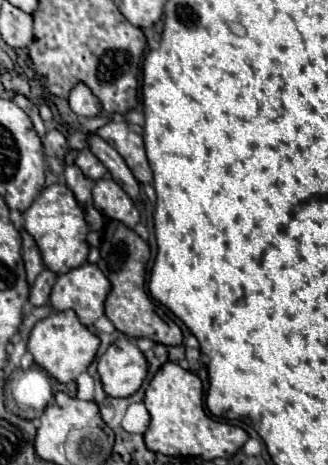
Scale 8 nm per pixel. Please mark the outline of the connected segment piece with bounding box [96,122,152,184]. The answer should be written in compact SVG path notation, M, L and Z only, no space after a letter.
M108 122L104 128L96 132L100 138L104 138L128 164L134 178L140 184L152 182L152 170L148 166L146 154L144 154L144 142L142 142L142 128L126 122Z

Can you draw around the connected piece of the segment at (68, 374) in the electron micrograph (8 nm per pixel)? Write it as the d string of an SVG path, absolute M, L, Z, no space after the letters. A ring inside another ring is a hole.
M70 310L56 312L54 316L40 320L28 336L28 352L34 356L34 362L62 384L74 382L82 372L86 372L98 352L98 344L98 336L82 326Z

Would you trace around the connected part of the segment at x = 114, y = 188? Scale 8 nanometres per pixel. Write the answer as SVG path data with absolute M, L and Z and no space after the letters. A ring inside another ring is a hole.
M102 178L94 182L92 200L96 210L112 220L124 222L128 228L134 228L140 220L140 212L134 206L132 198L112 178Z

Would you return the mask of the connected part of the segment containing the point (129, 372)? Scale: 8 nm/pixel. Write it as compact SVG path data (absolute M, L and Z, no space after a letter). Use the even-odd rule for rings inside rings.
M118 338L98 358L98 374L108 396L132 396L146 378L144 354L128 338Z

